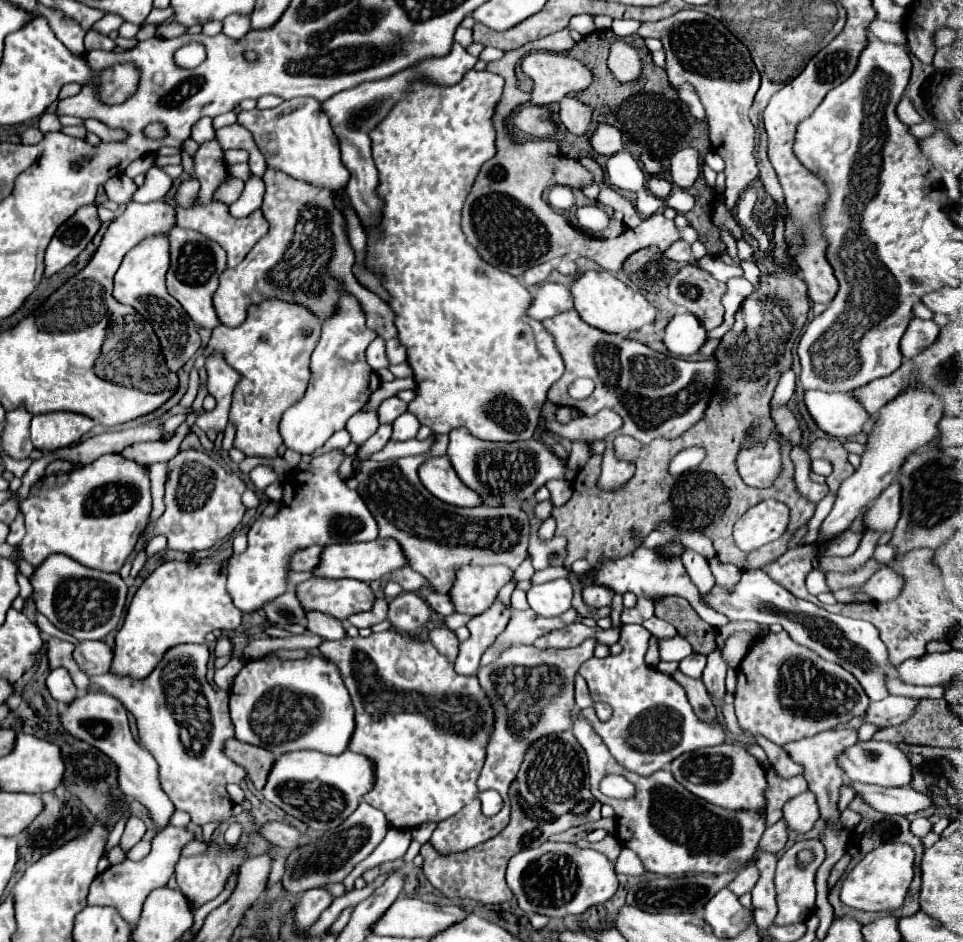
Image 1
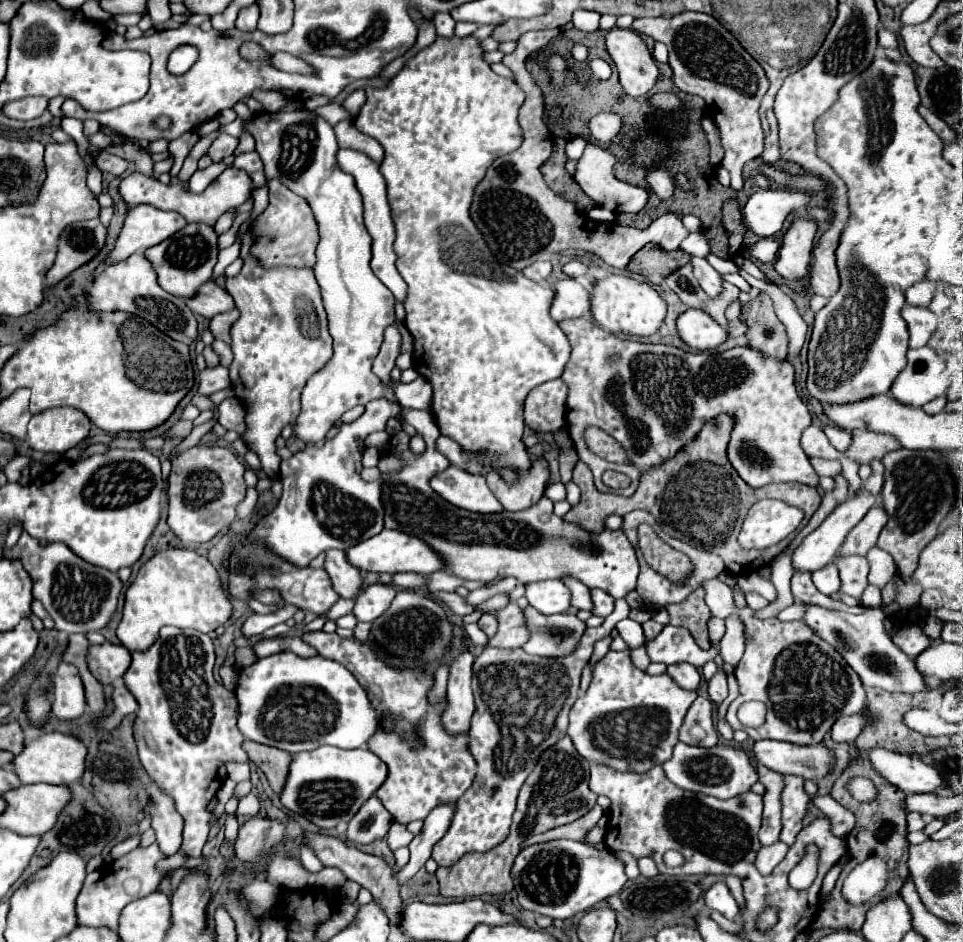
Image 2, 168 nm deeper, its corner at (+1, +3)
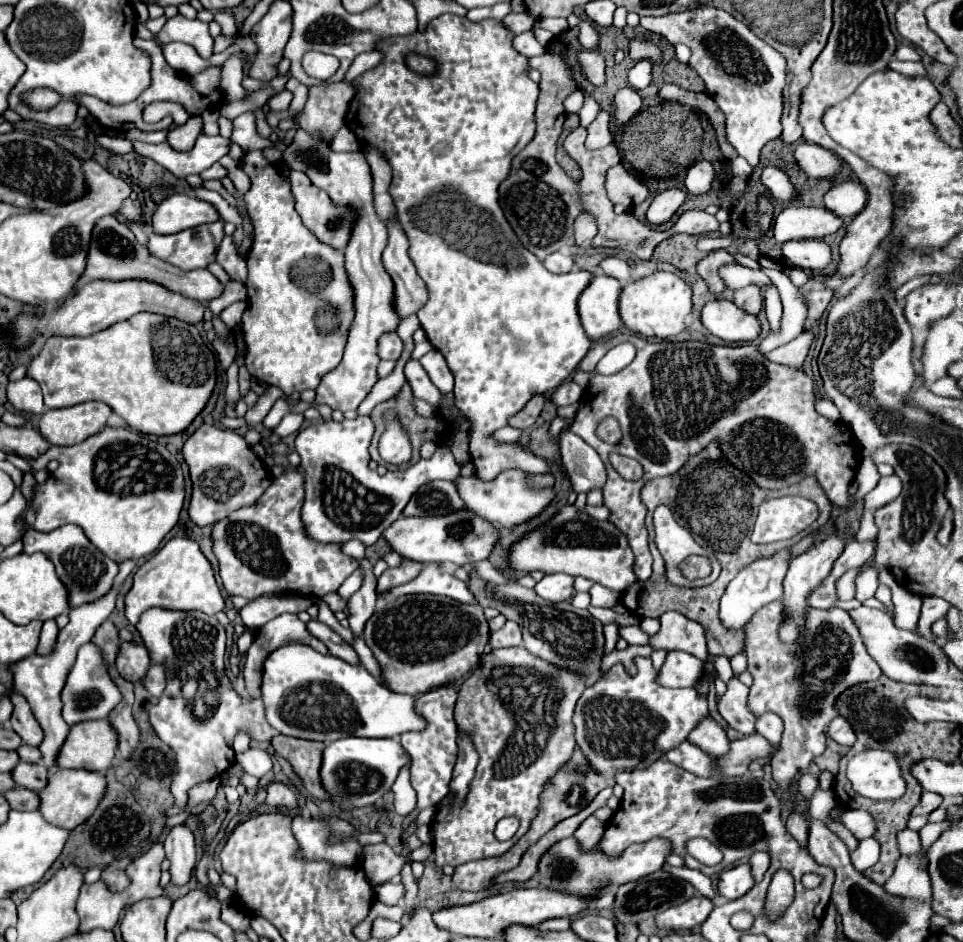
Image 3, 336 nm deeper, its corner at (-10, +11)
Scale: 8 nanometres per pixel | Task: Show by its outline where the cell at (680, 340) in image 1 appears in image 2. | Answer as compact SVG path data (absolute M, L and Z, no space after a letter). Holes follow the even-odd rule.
M687 309L677 319L677 335L691 349L707 351L719 347L727 339L727 331L709 315L697 309Z

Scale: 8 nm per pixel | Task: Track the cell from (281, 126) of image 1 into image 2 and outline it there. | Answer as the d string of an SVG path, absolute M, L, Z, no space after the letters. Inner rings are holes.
M305 107L275 113L261 111L251 119L237 117L233 123L225 125L225 131L233 137L241 137L249 131L255 137L267 179L279 179L291 191L305 197L319 223L321 241L313 271L329 315L333 357L323 369L309 377L301 393L301 413L293 423L295 437L305 443L317 443L323 441L341 415L355 405L365 405L379 397L395 401L391 389L383 387L379 377L371 371L371 363L383 341L383 331L395 323L395 297L369 267L371 237L363 225L361 195L357 193L353 177L337 165L337 137L323 117Z

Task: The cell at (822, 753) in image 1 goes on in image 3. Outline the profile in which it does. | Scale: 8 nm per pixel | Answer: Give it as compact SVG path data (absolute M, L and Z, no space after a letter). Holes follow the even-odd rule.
M754 733L740 741L732 741L730 751L726 755L718 757L716 765L722 775L740 775L740 773L748 773L750 761L754 761L758 757L774 755L774 753L776 753L776 749L762 735Z

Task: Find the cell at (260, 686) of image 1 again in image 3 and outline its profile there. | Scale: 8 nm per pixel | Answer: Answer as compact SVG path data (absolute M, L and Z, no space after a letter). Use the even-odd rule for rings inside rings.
M290 643L268 655L262 675L262 701L266 705L268 723L282 735L316 739L332 743L342 737L398 737L406 731L426 729L426 719L416 711L416 699L412 695L392 693L380 685L364 667L350 665L332 655L322 655L308 645Z

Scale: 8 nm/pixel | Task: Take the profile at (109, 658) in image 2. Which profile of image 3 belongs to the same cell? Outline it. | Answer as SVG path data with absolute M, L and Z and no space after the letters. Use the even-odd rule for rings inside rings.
M122 643L118 659L116 659L116 667L118 667L118 673L126 681L132 681L132 683L142 681L146 677L150 665L152 665L152 659L144 645Z

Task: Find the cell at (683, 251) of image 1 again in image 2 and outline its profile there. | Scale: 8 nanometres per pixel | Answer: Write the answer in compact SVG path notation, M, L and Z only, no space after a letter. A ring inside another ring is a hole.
M691 257L689 263L693 265L693 273L695 273L699 285L701 285L711 297L713 297L713 295L719 295L721 283L723 283L721 275L719 275L705 259L701 259L701 257Z

